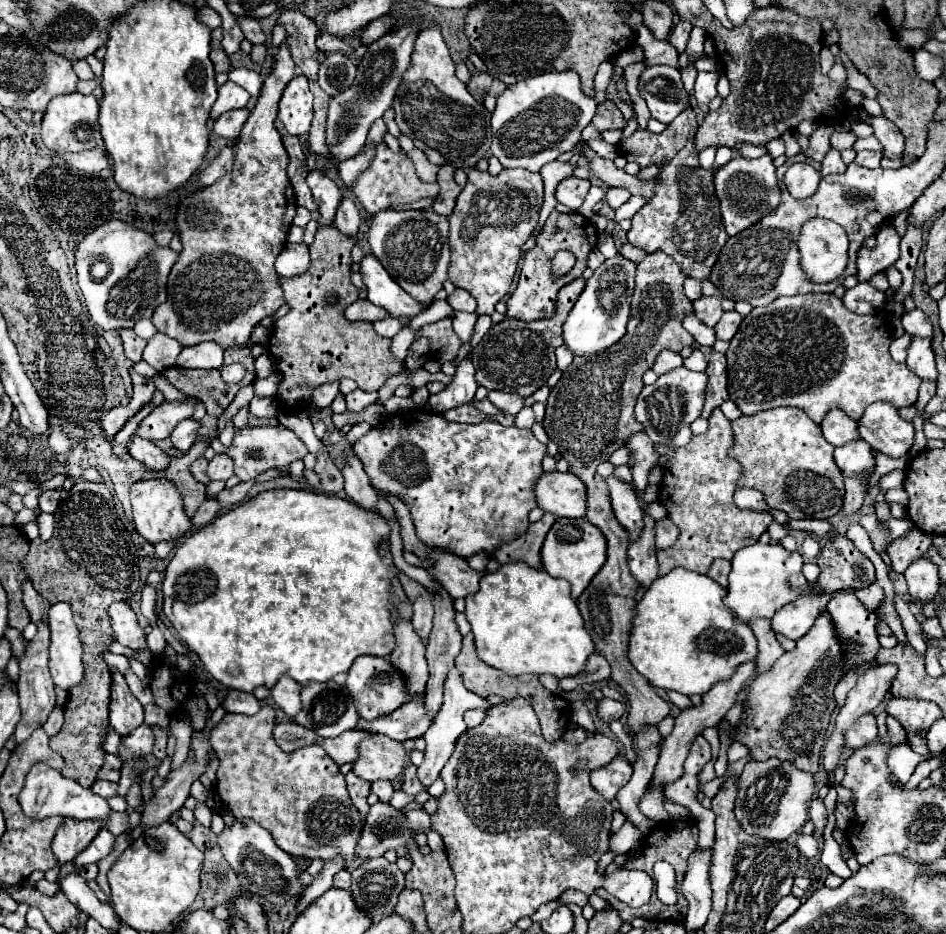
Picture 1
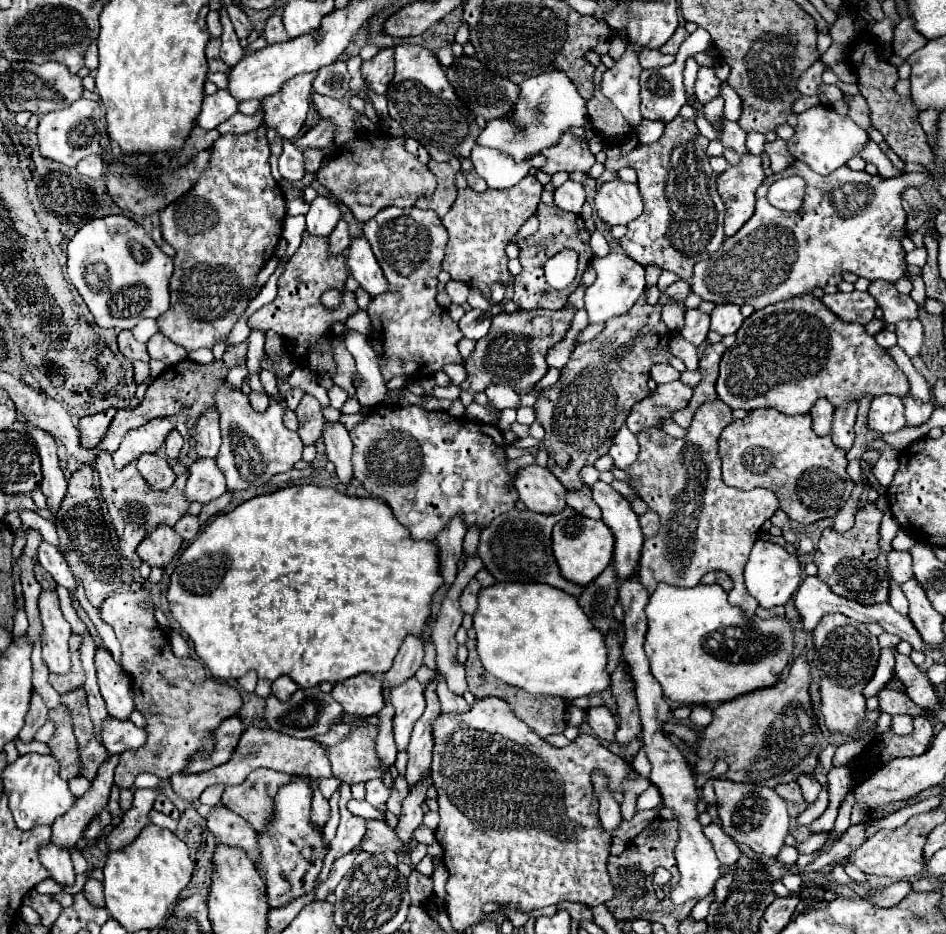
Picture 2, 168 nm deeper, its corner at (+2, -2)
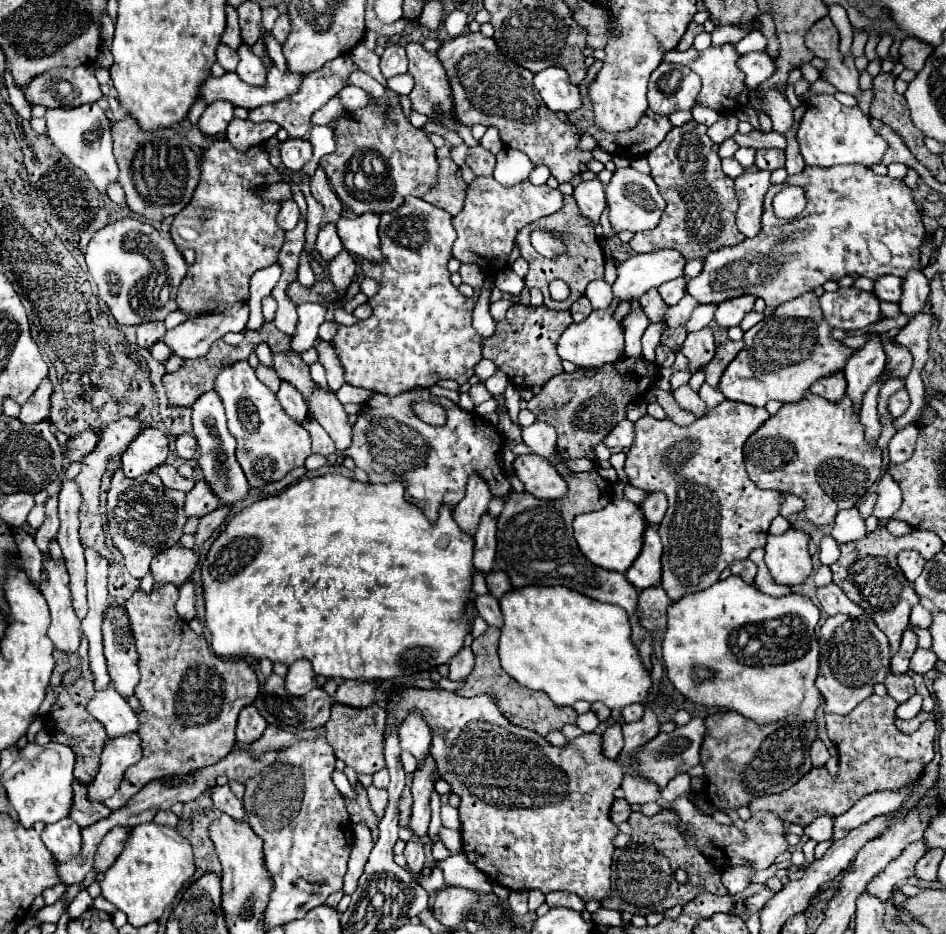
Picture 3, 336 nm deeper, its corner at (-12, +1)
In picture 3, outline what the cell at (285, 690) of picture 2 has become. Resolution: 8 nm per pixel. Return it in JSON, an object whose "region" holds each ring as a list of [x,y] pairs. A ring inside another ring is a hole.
{"region":[[[296,660],[290,668],[288,668],[288,676],[286,676],[286,690],[294,696],[304,696],[308,694],[312,688],[318,686],[318,678],[310,666],[310,662],[306,660]]]}

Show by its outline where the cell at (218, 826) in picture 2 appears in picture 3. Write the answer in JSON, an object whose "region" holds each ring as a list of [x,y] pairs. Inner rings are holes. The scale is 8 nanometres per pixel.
{"region":[[[220,786],[220,788],[214,788],[212,790],[212,800],[214,800],[214,806],[228,814],[230,818],[238,820],[238,822],[246,822],[246,810],[242,806],[242,802],[230,792],[228,786]]]}

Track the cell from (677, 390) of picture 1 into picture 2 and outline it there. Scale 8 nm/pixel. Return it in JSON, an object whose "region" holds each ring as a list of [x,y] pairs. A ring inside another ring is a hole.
{"region":[[[672,381],[658,385],[654,395],[648,395],[644,401],[636,403],[626,419],[626,427],[632,433],[638,433],[640,429],[656,427],[660,419],[670,419],[670,413],[684,409],[692,397],[692,387]]]}

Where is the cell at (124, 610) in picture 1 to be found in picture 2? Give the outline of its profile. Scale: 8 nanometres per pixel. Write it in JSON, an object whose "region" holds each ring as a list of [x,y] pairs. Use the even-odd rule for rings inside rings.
{"region":[[[126,591],[110,595],[100,609],[102,619],[114,629],[120,641],[120,663],[132,675],[134,705],[144,715],[144,729],[148,733],[148,741],[144,747],[130,749],[120,755],[114,783],[120,789],[130,789],[136,775],[142,771],[168,779],[172,777],[172,773],[182,771],[188,765],[188,759],[196,753],[212,753],[212,733],[224,719],[240,711],[242,697],[234,687],[218,683],[212,675],[208,675],[202,661],[192,657],[180,659],[172,653],[170,641],[166,639],[168,635],[156,625],[154,601],[150,599],[148,591]]]}

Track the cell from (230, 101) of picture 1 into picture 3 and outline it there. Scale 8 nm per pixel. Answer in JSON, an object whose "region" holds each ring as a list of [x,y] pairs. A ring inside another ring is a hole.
{"region":[[[226,100],[208,104],[204,114],[200,116],[200,122],[198,122],[200,132],[208,134],[208,136],[216,136],[216,134],[224,132],[226,126],[230,124],[230,120],[234,118],[234,110],[236,108],[232,106],[232,102],[226,102]]]}

